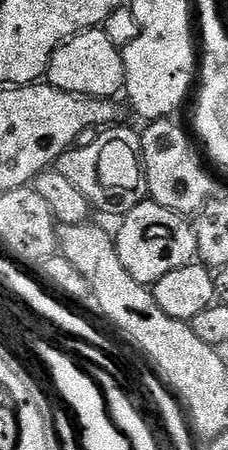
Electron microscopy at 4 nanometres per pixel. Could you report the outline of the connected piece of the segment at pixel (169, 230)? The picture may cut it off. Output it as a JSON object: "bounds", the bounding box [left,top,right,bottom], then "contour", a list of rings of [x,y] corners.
{"bounds":[114,201,198,285],"contour":[[[153,201],[138,203],[121,216],[119,223],[122,224],[116,230],[114,244],[120,265],[132,273],[137,283],[153,285],[160,281],[160,277],[172,273],[172,269],[180,269],[198,259],[196,233],[191,220],[177,215],[172,209],[164,209],[164,205],[156,205]]]}

